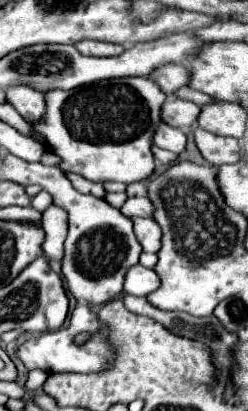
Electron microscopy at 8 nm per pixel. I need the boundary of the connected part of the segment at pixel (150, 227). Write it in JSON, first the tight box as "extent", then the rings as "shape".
{"extent":[131,217,161,253],"shape":[[[131,217],[131,221],[133,221],[135,235],[137,235],[137,241],[141,243],[143,251],[157,253],[159,245],[161,245],[161,229],[159,229],[159,225],[149,217]]]}

